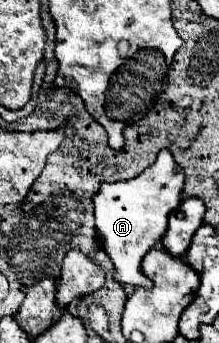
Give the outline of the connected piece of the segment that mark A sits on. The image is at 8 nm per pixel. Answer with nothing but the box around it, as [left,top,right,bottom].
[93,149,185,289]

